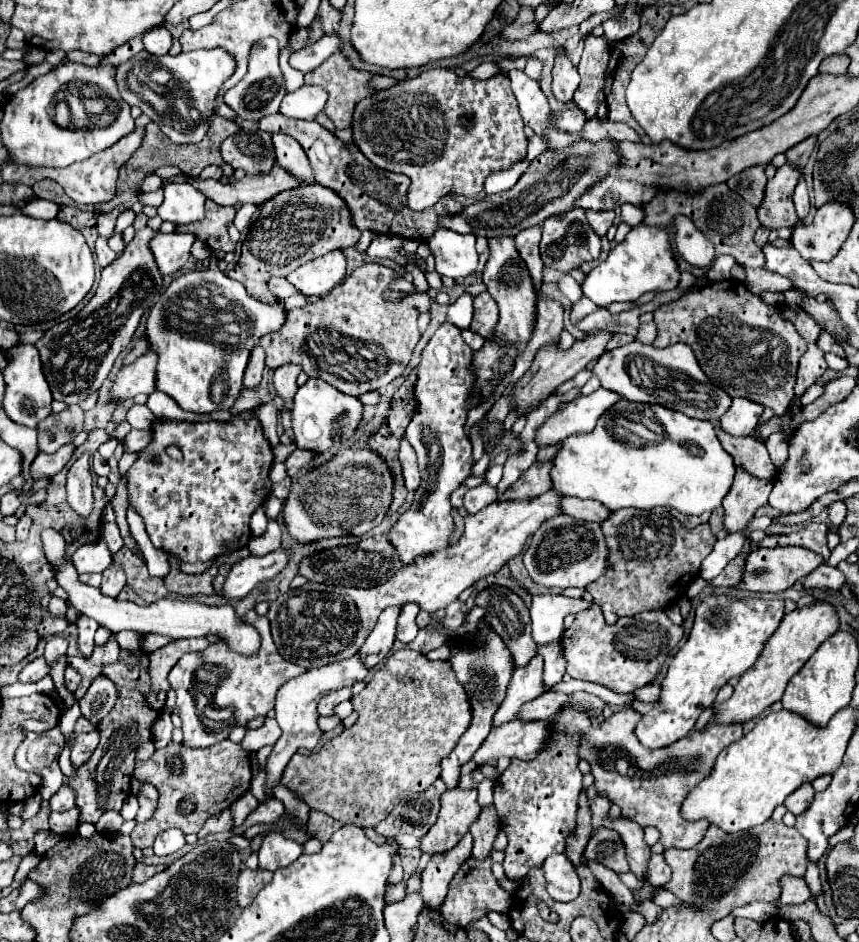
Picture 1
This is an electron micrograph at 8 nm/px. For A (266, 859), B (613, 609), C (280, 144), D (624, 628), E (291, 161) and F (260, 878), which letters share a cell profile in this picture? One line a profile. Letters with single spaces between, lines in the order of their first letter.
A
B
C E
D
F

